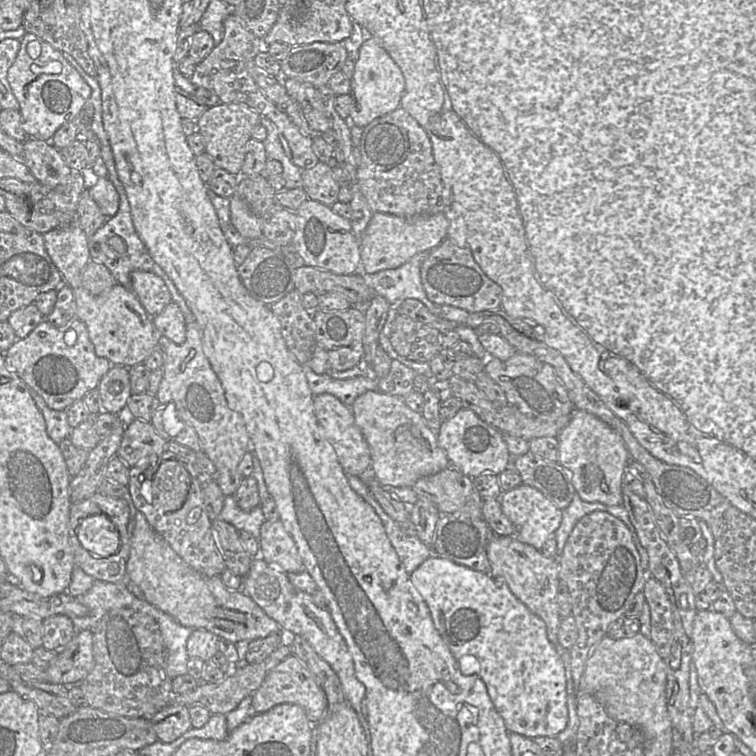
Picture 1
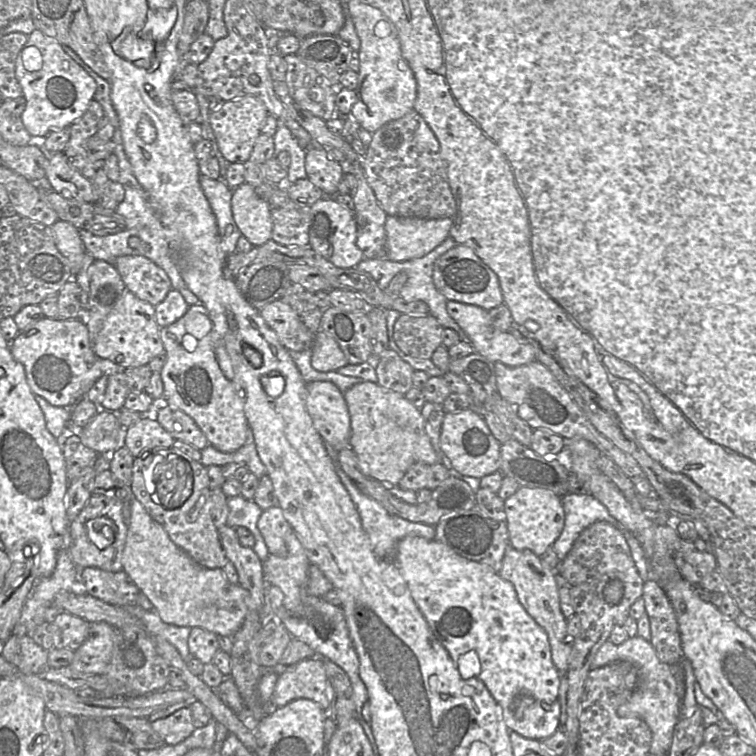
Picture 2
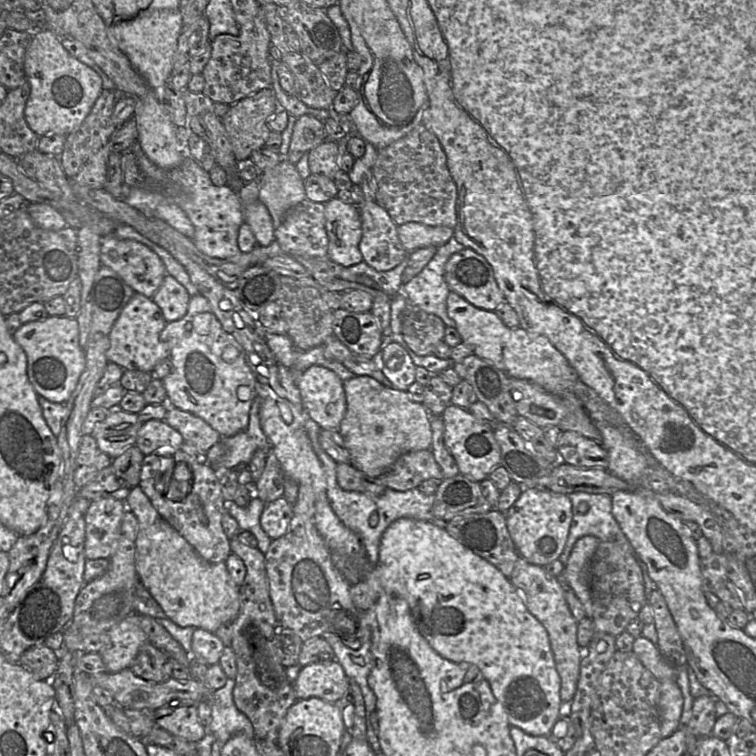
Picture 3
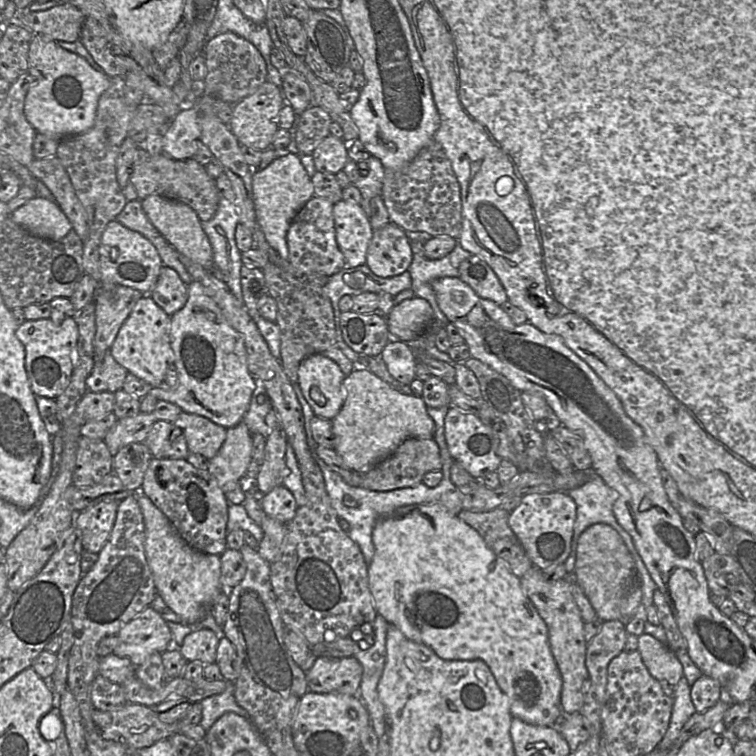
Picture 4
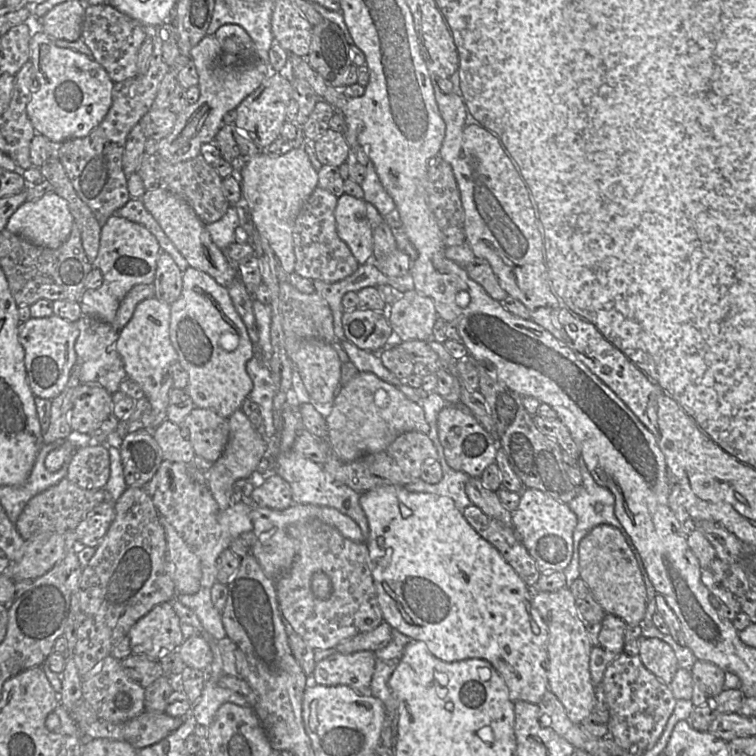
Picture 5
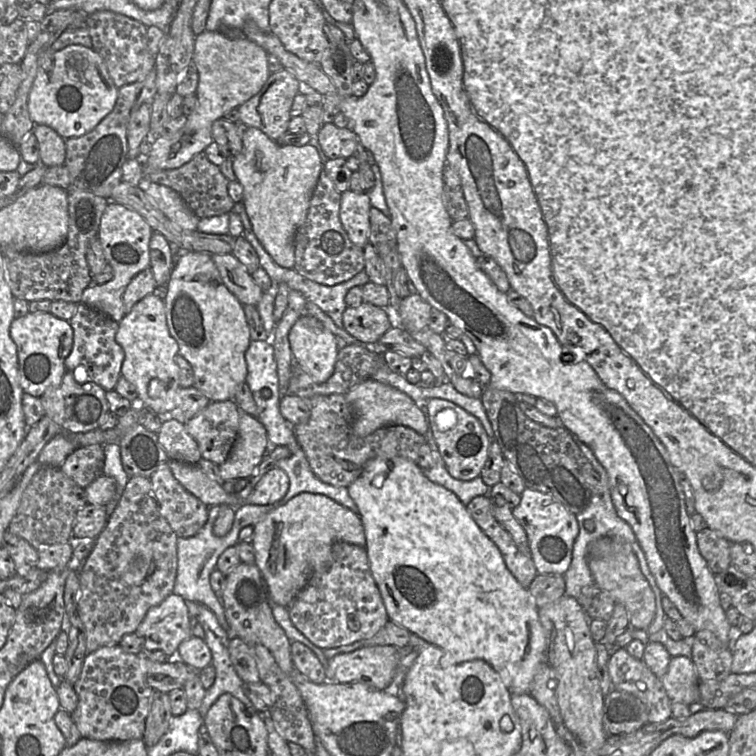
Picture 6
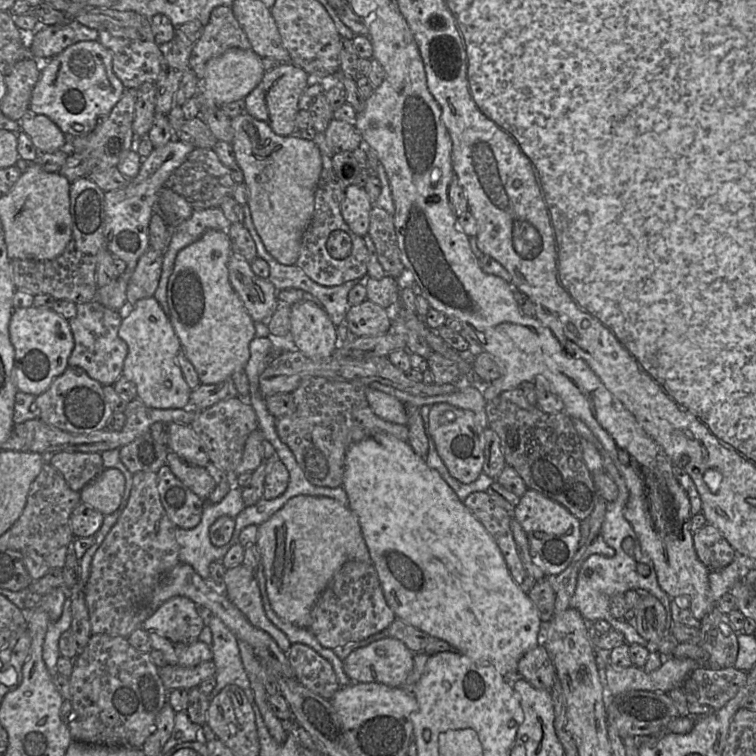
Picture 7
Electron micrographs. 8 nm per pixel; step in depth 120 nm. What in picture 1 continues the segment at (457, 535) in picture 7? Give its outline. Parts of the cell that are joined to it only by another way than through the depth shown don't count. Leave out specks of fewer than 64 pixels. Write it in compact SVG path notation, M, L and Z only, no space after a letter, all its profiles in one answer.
M435 553L409 577L427 604L434 626L454 658L458 661L464 656L477 659L477 675L486 685L488 695L506 729L530 739L558 736L569 721L564 663L547 637L545 622L513 595L505 579L473 570Z

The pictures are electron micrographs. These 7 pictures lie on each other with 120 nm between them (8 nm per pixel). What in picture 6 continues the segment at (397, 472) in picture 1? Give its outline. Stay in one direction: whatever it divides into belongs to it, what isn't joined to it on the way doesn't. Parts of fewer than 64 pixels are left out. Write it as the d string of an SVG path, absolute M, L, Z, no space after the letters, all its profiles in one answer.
M368 378L347 391L345 397L353 412L352 431L359 437L390 425L403 425L422 435L428 430L425 416L416 403L404 392L387 384Z

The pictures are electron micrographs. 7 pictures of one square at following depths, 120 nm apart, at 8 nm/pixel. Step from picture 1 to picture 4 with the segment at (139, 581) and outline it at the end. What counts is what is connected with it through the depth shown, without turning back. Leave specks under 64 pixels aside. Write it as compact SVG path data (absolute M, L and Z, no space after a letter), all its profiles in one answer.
M142 490L132 494L143 514L145 553L158 595L186 624L199 623L225 589L221 584L221 555L205 554L193 548Z

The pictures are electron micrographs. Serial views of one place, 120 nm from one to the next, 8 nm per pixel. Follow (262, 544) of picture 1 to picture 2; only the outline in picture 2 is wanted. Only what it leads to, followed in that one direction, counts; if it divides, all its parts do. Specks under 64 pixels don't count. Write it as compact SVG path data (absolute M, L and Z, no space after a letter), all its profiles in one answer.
M279 506L264 510L258 520L258 528L269 554L285 557L288 552L286 535L293 531Z

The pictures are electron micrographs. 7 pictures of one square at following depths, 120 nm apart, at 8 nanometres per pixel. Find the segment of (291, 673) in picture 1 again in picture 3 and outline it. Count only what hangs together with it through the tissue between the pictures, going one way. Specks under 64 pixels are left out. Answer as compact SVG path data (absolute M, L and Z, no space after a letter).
M336 660L320 661L302 666L292 685L297 700L317 697L335 703L346 693L349 680Z

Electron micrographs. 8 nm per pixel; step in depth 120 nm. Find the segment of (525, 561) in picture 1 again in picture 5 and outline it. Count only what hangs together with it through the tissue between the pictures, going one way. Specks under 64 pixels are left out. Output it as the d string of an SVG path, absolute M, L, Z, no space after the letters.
M569 587L539 592L531 589L531 604L548 627L549 689L562 703L569 719L581 724L595 709L595 687L590 674L592 644Z

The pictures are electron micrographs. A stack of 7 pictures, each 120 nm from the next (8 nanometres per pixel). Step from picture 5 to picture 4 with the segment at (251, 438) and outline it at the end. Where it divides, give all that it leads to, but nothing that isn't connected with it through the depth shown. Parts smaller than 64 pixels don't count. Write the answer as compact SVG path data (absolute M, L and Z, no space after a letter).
M241 421L227 429L226 439L221 448L209 459L207 470L224 493L234 489L239 479L246 474L252 461L252 446L252 434Z

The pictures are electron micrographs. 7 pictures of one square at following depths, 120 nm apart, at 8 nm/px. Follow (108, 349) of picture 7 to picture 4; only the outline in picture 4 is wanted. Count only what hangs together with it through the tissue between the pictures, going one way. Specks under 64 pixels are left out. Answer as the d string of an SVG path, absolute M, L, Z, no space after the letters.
M108 351L101 361L95 361L92 372L86 379L87 391L115 393L122 389L127 374L128 371Z

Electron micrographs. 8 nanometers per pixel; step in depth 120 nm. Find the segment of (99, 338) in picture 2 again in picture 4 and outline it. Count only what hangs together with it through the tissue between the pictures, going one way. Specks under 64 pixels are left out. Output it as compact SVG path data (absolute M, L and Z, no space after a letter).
M150 295L140 298L127 319L122 324L118 334L110 347L110 353L115 361L138 378L149 383L152 387L159 387L164 383L166 373L171 365L175 365L175 355L170 342L171 316L158 306Z

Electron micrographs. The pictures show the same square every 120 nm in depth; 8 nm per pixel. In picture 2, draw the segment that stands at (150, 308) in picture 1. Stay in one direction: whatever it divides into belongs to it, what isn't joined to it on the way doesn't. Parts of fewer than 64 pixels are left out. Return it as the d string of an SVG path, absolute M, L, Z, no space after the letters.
M143 255L120 256L115 260L114 266L126 289L154 307L172 289L165 271Z

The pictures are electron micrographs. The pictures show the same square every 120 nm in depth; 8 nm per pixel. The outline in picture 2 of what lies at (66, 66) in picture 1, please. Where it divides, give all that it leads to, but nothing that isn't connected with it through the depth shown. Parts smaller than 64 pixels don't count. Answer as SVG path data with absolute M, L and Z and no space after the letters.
M37 28L18 54L15 75L26 100L22 122L33 138L70 127L84 114L97 88L95 80L63 50L62 44Z

